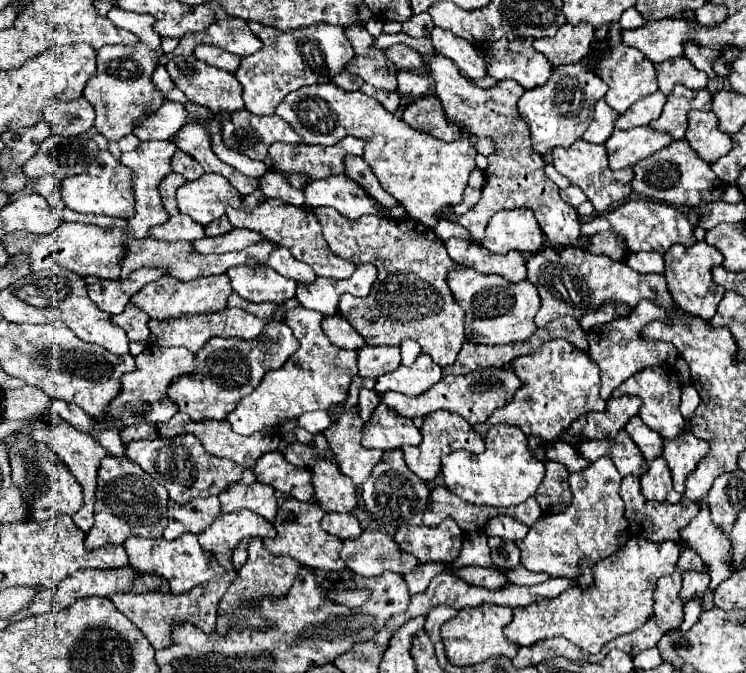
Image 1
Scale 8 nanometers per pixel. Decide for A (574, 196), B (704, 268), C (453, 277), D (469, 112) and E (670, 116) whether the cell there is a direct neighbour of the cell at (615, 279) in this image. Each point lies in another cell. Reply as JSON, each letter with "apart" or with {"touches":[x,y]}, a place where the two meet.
{"A":"apart","B":{"touches":[668,290]},"C":{"touches":[539,298]},"D":{"touches":[564,245]},"E":"apart"}

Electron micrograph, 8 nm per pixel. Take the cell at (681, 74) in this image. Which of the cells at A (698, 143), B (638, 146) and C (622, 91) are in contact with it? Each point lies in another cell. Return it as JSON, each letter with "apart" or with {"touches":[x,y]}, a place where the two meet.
{"A":"apart","B":"apart","C":{"touches":[656,76]}}

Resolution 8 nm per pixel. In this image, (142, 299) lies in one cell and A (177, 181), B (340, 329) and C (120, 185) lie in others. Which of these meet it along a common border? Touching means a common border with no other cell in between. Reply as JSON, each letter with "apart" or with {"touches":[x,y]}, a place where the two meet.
{"A":"apart","B":"apart","C":"apart"}

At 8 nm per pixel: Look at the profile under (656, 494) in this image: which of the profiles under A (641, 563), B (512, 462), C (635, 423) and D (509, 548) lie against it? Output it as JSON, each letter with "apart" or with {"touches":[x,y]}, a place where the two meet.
{"A":"apart","B":"apart","C":{"touches":[654,458]},"D":"apart"}

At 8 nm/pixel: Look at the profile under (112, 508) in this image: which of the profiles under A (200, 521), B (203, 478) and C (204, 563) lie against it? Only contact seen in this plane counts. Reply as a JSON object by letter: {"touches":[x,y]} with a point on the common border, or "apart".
{"A":{"touches":[167,518]},"B":{"touches":[148,475]},"C":{"touches":[142,536]}}

